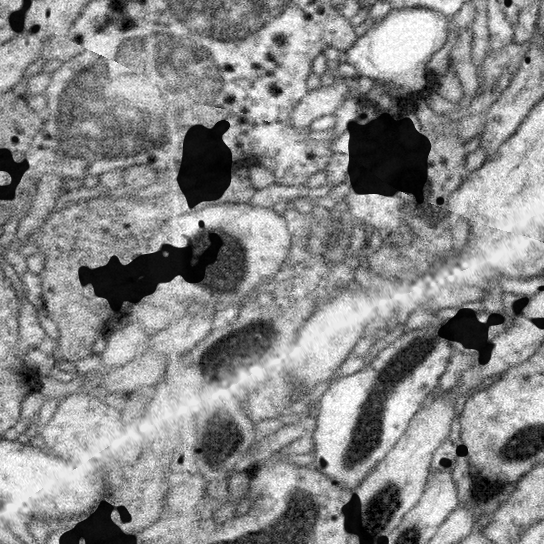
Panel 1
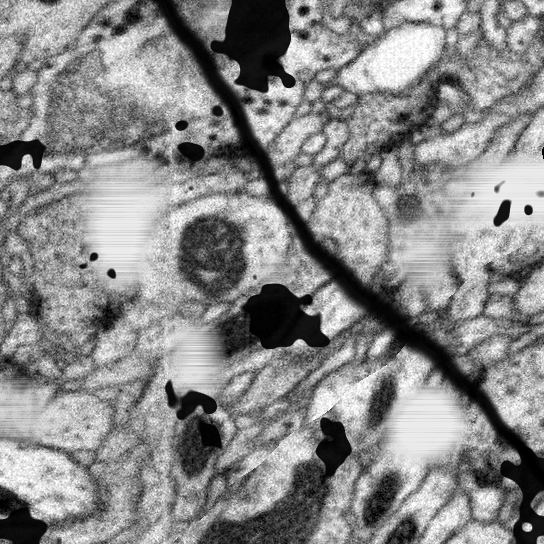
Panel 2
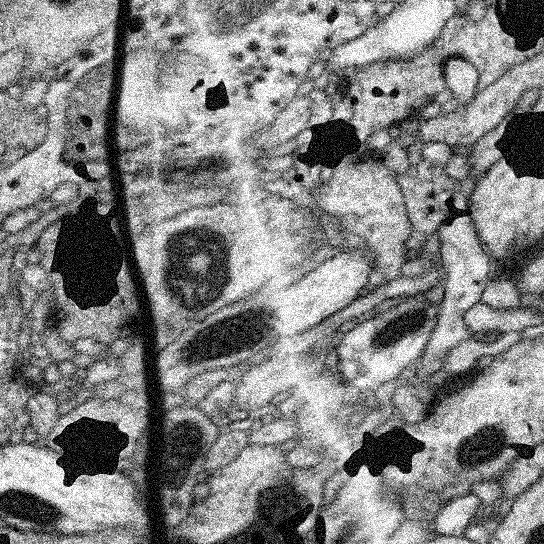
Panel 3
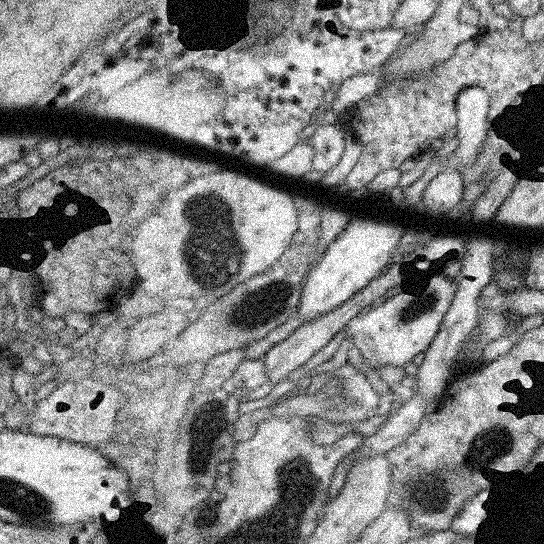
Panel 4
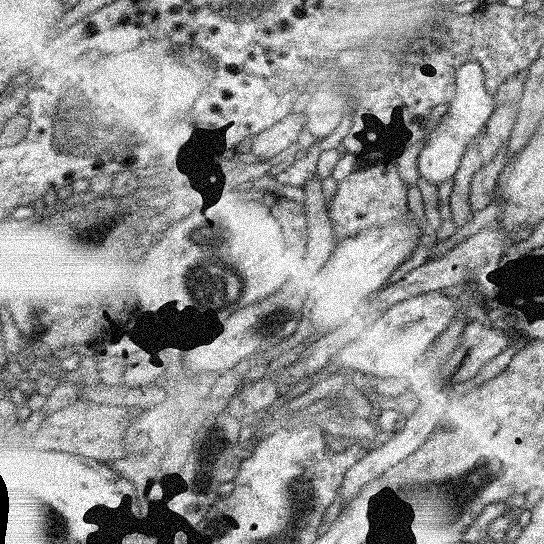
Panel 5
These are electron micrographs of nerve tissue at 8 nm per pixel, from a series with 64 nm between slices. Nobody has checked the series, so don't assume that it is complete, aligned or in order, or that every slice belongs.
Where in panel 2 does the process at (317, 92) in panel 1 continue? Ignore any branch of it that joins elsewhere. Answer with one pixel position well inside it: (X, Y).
(287, 148)

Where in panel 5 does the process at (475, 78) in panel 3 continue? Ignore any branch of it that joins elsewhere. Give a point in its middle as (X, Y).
(468, 117)

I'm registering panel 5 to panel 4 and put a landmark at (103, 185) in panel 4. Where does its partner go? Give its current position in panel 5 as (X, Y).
(103, 221)

